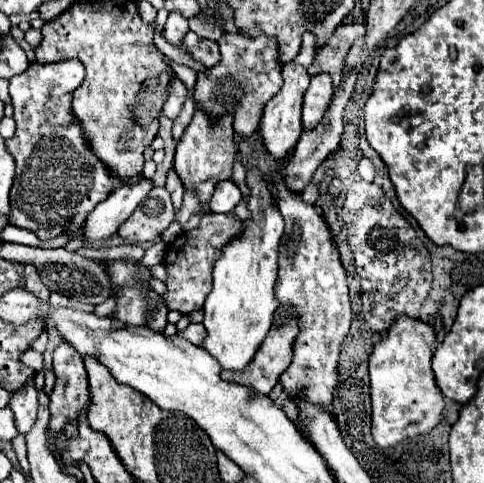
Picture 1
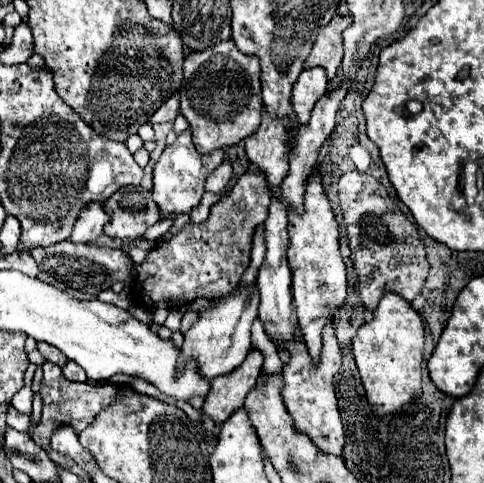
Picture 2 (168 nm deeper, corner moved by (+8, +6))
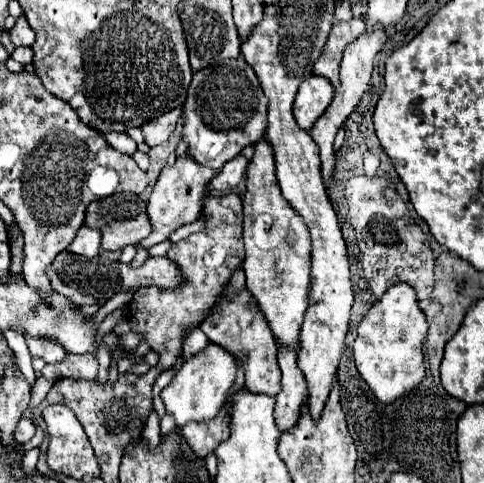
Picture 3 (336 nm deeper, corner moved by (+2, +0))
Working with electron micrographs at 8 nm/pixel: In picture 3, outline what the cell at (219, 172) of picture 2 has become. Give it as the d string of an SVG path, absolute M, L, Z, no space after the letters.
M238 154L234 160L226 162L226 166L210 182L210 188L212 190L218 190L218 192L224 192L228 188L234 188L242 180L242 176L246 174L246 168L248 168L248 158L244 154Z

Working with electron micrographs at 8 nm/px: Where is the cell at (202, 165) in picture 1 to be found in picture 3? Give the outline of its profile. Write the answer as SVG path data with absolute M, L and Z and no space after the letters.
M184 154L182 158L176 160L174 166L164 166L152 194L150 194L150 200L148 200L148 208L146 208L146 214L150 218L150 224L152 224L152 232L148 238L144 238L142 242L136 244L136 248L152 248L154 244L166 240L176 228L184 226L184 224L190 224L194 220L198 220L200 212L202 212L202 198L204 198L204 192L206 192L206 186L208 182L216 176L218 172L214 170L208 170L200 164L196 164L188 154Z

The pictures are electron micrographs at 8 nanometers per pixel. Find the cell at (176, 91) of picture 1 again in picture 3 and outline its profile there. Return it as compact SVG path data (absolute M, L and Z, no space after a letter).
M178 108L178 110L170 110L168 114L162 114L150 122L142 124L142 134L146 138L146 144L150 144L150 146L162 144L174 132L180 116L182 116L182 110Z

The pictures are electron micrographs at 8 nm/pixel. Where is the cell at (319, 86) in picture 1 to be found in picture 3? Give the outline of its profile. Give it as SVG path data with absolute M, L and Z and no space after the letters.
M308 76L296 94L294 102L294 118L300 128L310 130L310 126L322 116L322 112L332 102L334 88L322 76Z

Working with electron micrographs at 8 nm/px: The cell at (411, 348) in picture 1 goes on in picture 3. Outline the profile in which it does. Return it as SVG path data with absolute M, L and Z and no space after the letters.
M394 284L384 296L366 312L358 326L354 342L354 360L360 376L368 382L374 396L380 402L394 402L422 382L424 378L424 356L422 344L428 332L424 312L418 308L416 292L410 284Z

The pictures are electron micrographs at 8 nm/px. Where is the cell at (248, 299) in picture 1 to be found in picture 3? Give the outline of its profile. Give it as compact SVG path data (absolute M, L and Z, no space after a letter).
M208 342L208 346L200 354L192 356L188 362L184 362L184 366L178 370L176 378L172 380L172 384L160 392L160 398L166 406L166 412L170 416L174 416L176 428L184 428L192 420L194 422L212 420L224 406L226 394L232 388L234 380L236 380L234 356L230 356L228 350Z

